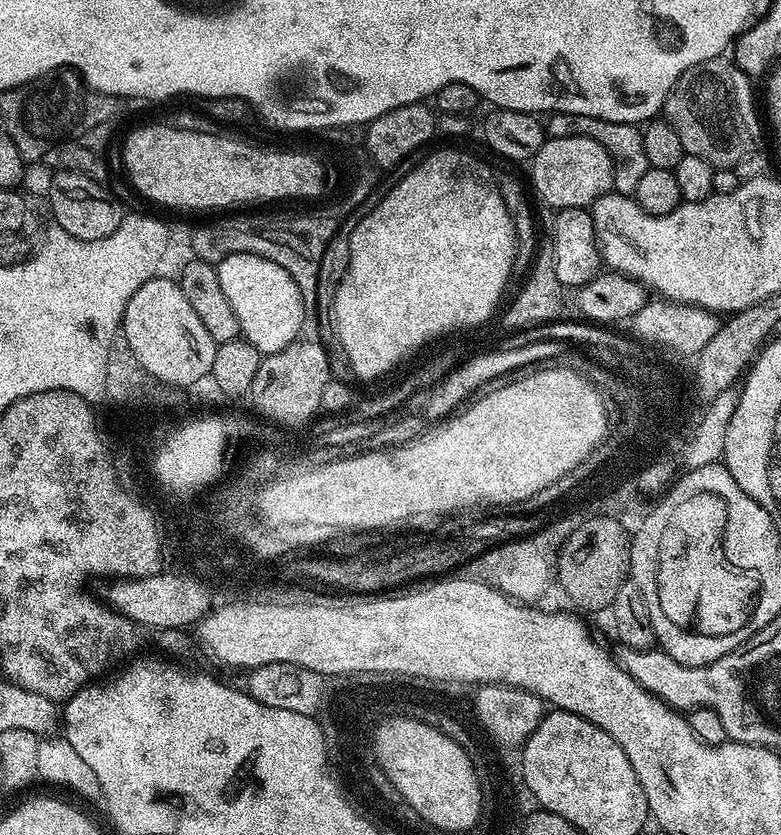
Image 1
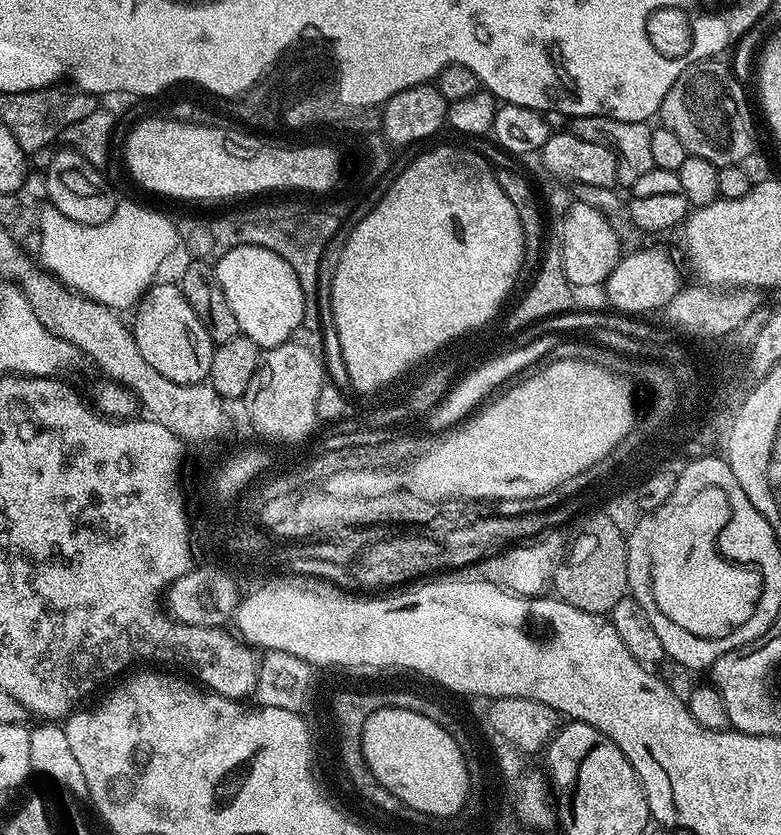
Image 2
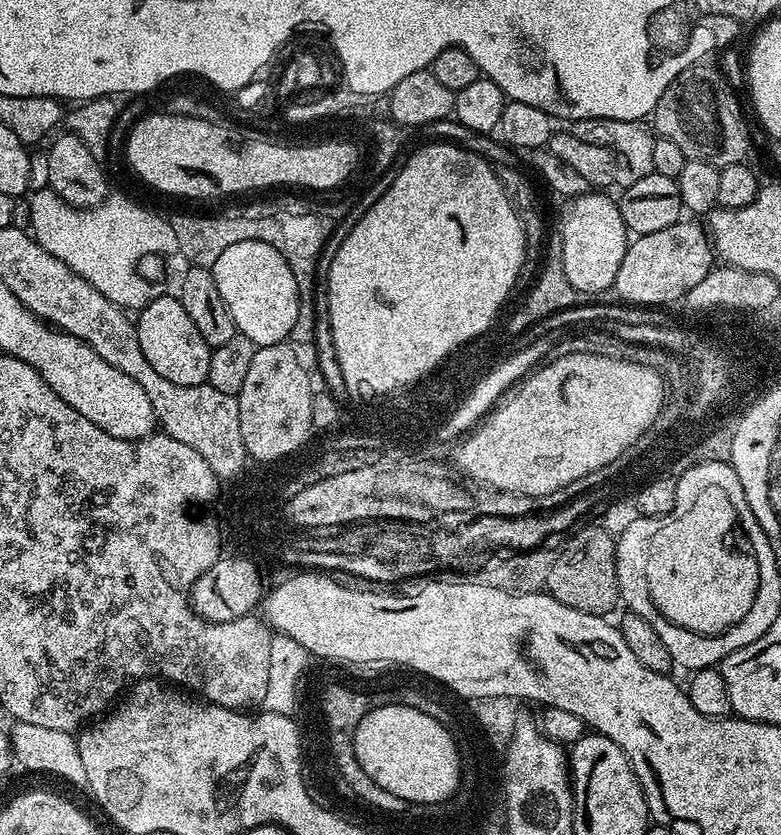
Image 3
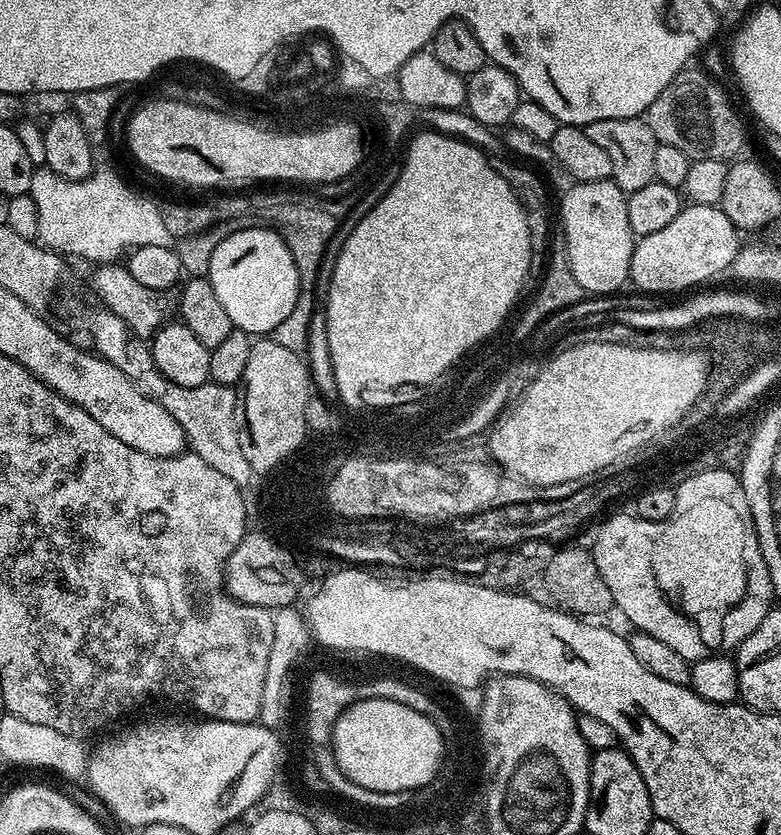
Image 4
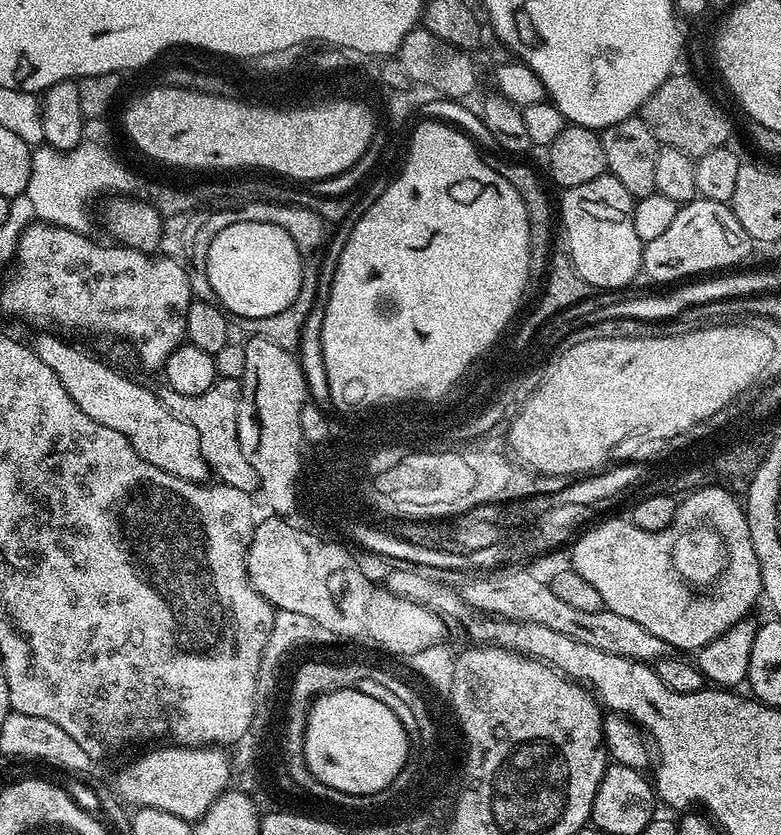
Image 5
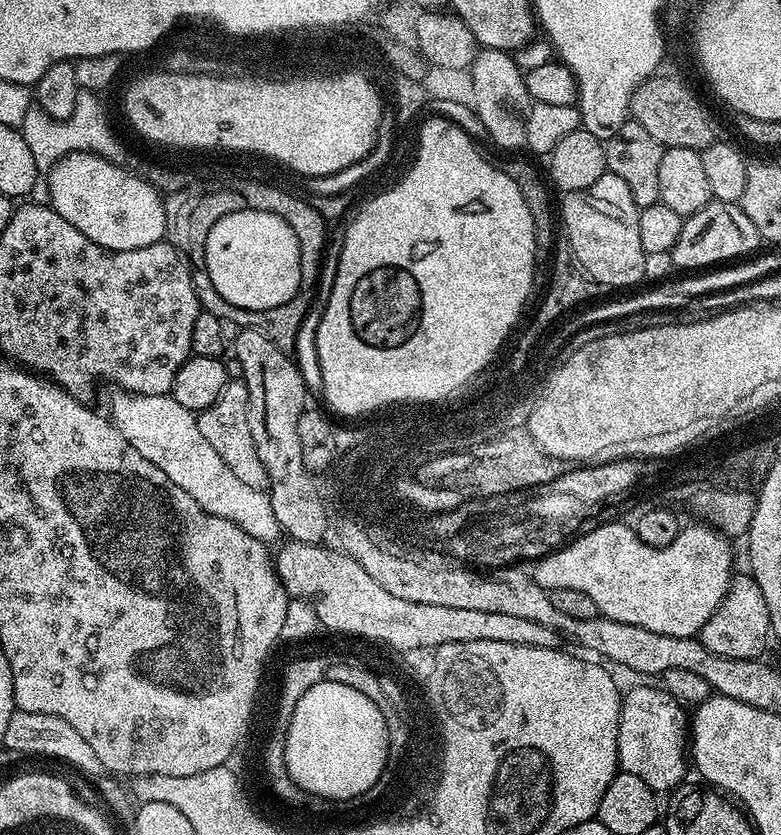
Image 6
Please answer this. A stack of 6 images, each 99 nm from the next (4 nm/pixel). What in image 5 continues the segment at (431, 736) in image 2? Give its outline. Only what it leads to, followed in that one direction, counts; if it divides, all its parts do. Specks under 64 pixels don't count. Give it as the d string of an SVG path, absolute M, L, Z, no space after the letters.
M342 689L317 697L309 710L305 726L305 762L313 778L323 787L345 792L346 795L370 795L390 786L406 768L408 740L410 734L394 710L358 689Z

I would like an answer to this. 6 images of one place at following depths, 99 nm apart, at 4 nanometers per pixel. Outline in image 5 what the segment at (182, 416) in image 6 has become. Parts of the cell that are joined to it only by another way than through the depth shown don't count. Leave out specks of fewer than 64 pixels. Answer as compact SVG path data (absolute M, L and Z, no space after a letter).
M40 336L34 341L38 358L58 374L58 382L66 386L66 394L78 402L85 414L90 414L94 422L102 422L102 426L110 426L110 430L118 430L158 470L166 470L166 474L174 474L183 480L204 482L209 479L210 469L202 454L202 446L198 442L198 430L190 426L182 418L178 418L166 407L155 391L143 388L136 380L115 372L108 364L87 356L80 348L59 340L56 336Z

